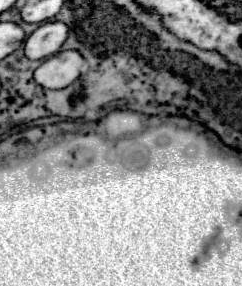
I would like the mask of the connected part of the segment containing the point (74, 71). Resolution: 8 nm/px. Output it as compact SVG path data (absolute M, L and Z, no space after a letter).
M60 51L34 71L34 81L44 89L64 89L80 77L82 67L84 59L78 51Z

